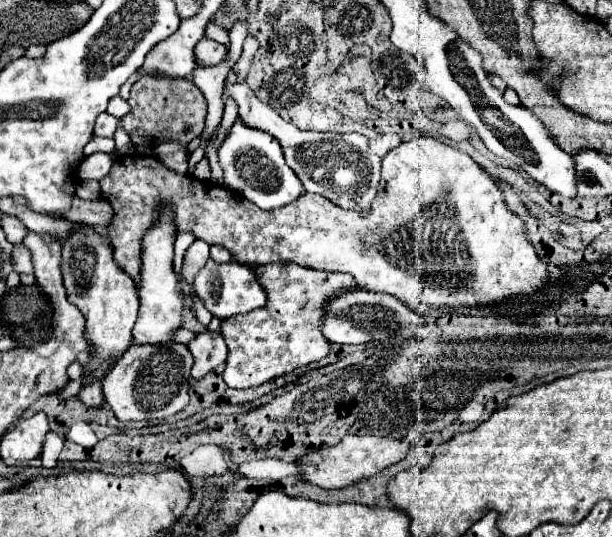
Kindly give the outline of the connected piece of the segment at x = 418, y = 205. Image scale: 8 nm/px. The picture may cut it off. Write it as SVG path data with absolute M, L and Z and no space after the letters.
M429 135L403 141L383 157L379 195L375 197L373 211L365 217L355 215L355 211L339 211L329 199L315 193L305 193L303 199L297 199L287 207L263 211L235 191L181 175L163 167L153 155L139 153L115 159L111 171L101 179L101 197L113 209L113 219L107 225L107 237L115 249L113 259L133 279L139 275L139 239L143 237L143 231L147 231L147 225L153 223L157 203L163 199L173 203L179 231L193 231L197 239L205 239L209 245L219 243L227 247L237 263L267 265L293 261L301 267L343 271L353 275L361 289L393 295L413 309L419 305L449 307L477 315L505 299L535 295L549 283L547 267L527 239L525 223L507 207L505 197L491 175L487 175L467 153Z

